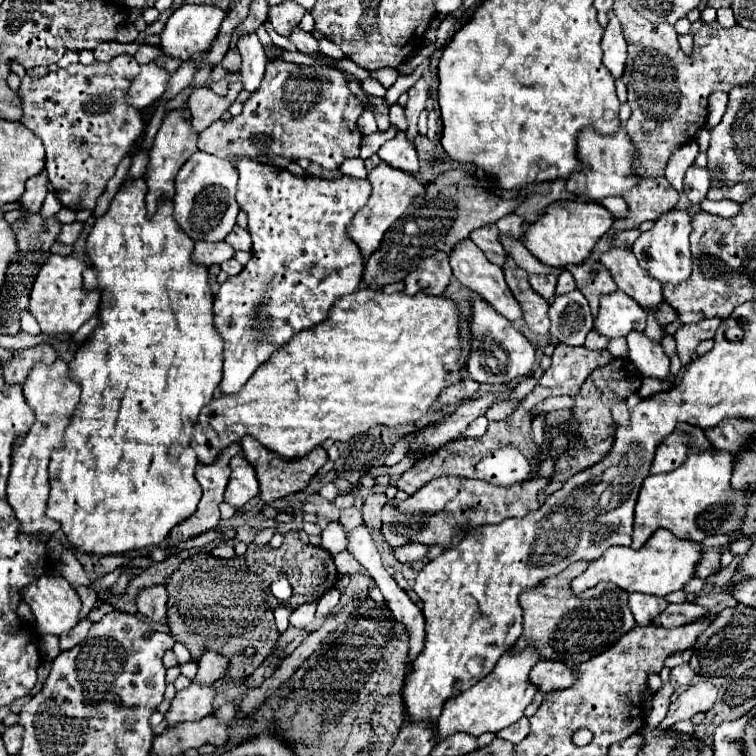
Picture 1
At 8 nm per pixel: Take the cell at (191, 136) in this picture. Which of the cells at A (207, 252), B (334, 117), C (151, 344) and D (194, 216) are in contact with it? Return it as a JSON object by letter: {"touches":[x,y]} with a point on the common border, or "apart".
{"A":"apart","B":{"touches":[197,141]},"C":{"touches":[157,201]},"D":{"touches":[178,172]}}

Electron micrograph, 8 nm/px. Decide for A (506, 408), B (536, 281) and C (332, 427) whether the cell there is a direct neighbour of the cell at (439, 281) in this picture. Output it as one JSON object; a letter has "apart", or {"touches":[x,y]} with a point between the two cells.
{"A":"apart","B":"apart","C":{"touches":[423,289]}}

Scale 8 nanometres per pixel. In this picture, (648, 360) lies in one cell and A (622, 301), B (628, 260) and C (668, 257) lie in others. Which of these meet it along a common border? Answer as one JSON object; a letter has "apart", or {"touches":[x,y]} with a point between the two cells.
{"A":{"touches":[633,331]},"B":{"touches":[650,338]},"C":"apart"}

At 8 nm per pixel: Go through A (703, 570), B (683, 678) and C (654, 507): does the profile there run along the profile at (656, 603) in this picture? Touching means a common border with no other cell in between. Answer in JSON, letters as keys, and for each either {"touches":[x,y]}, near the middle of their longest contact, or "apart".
{"A":"apart","B":"apart","C":"apart"}

